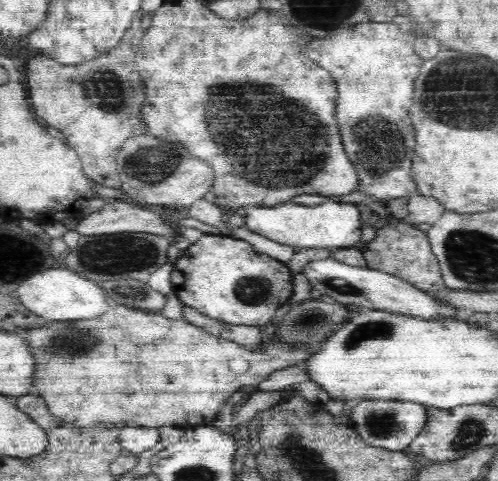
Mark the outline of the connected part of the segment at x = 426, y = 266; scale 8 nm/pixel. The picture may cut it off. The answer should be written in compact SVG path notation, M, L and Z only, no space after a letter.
M393 220L389 225L376 230L373 240L360 248L367 260L367 267L407 282L419 290L440 290L445 282L439 267L438 257L432 252L429 236L404 220Z

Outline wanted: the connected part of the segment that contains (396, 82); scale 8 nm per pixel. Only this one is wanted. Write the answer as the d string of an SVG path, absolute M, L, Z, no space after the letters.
M358 21L328 38L314 38L306 46L306 54L314 62L324 66L338 82L336 120L340 124L348 156L352 158L352 164L360 177L359 190L375 201L389 200L394 196L406 196L414 192L416 183L411 173L414 126L408 120L408 108L412 104L414 80L423 62L422 58L414 54L414 36L410 32L402 32L392 21Z

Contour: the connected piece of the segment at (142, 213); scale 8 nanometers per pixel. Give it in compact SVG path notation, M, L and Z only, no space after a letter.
M122 199L107 200L100 210L83 216L76 224L75 230L80 236L139 230L163 234L171 241L179 238L172 234L170 226L166 225L162 210Z

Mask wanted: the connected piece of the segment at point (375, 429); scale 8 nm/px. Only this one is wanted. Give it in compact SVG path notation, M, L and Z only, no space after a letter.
M360 398L360 402L352 408L349 418L352 418L354 432L358 434L358 439L367 446L380 448L390 452L410 453L410 444L422 432L427 423L427 405L416 404L410 400L384 400L384 398Z

